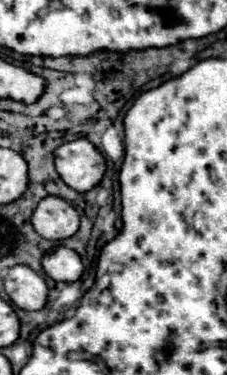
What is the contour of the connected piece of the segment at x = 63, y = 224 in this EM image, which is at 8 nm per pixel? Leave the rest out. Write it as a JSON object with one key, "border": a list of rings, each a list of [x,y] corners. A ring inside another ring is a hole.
{"border":[[[44,198],[32,214],[32,224],[42,238],[62,242],[78,232],[80,216],[64,198]]]}

